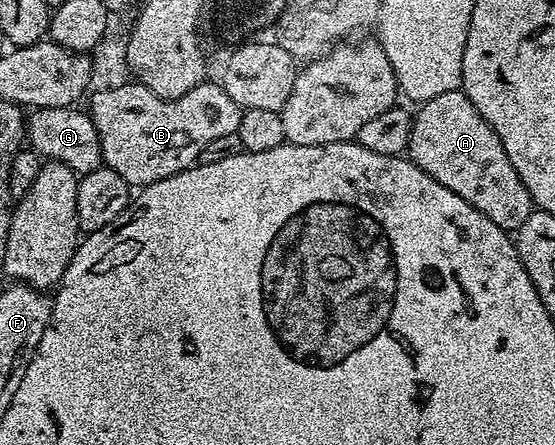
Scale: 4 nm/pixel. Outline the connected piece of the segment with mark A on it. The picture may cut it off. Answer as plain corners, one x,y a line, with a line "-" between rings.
463,90
442,93
415,108
406,155
422,173
430,173
438,185
446,185
450,193
458,193
478,213
486,213
503,231
515,233
534,209
522,177
514,173
502,141
498,141
498,133
474,109

